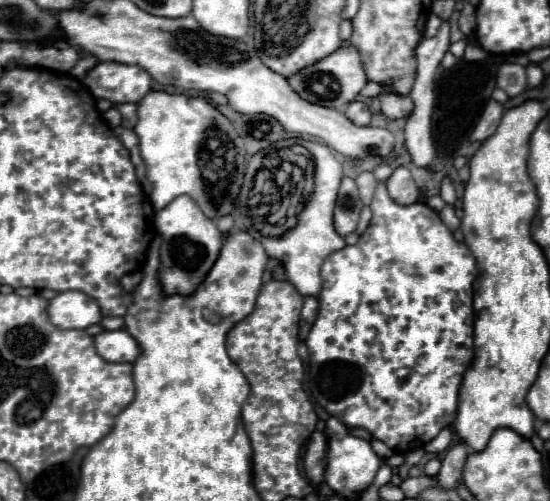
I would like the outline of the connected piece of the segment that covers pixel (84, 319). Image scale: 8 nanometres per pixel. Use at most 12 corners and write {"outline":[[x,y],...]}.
{"outline":[[78,290],[52,298],[48,316],[80,330],[104,318],[98,302]]}

